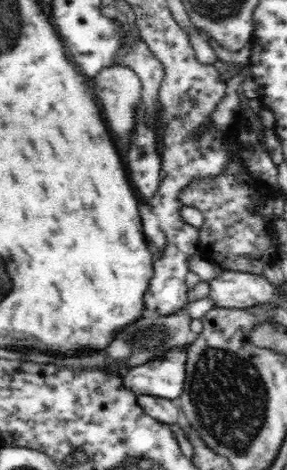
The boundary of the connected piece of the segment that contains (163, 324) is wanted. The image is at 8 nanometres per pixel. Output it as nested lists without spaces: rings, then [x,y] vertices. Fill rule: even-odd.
[[[203,278],[200,283],[195,285],[195,288],[189,292],[189,303],[180,310],[170,315],[154,316],[147,314],[142,317],[138,322],[131,326],[127,326],[116,339],[110,343],[110,345],[102,351],[102,355],[91,355],[89,359],[86,359],[84,355],[74,357],[74,359],[53,359],[53,357],[46,357],[46,355],[40,355],[40,353],[34,353],[34,350],[30,350],[30,353],[26,353],[22,360],[27,362],[33,362],[38,364],[55,364],[58,366],[74,367],[76,369],[92,369],[103,366],[107,366],[110,372],[118,373],[124,376],[130,368],[144,365],[153,358],[164,355],[168,349],[172,347],[182,347],[182,345],[188,345],[191,341],[193,334],[190,330],[190,324],[193,320],[190,314],[188,314],[188,305],[192,305],[194,301],[210,297],[211,287],[207,278]],[[86,359],[86,361],[84,361]],[[108,359],[112,359],[113,362],[106,365]]]

